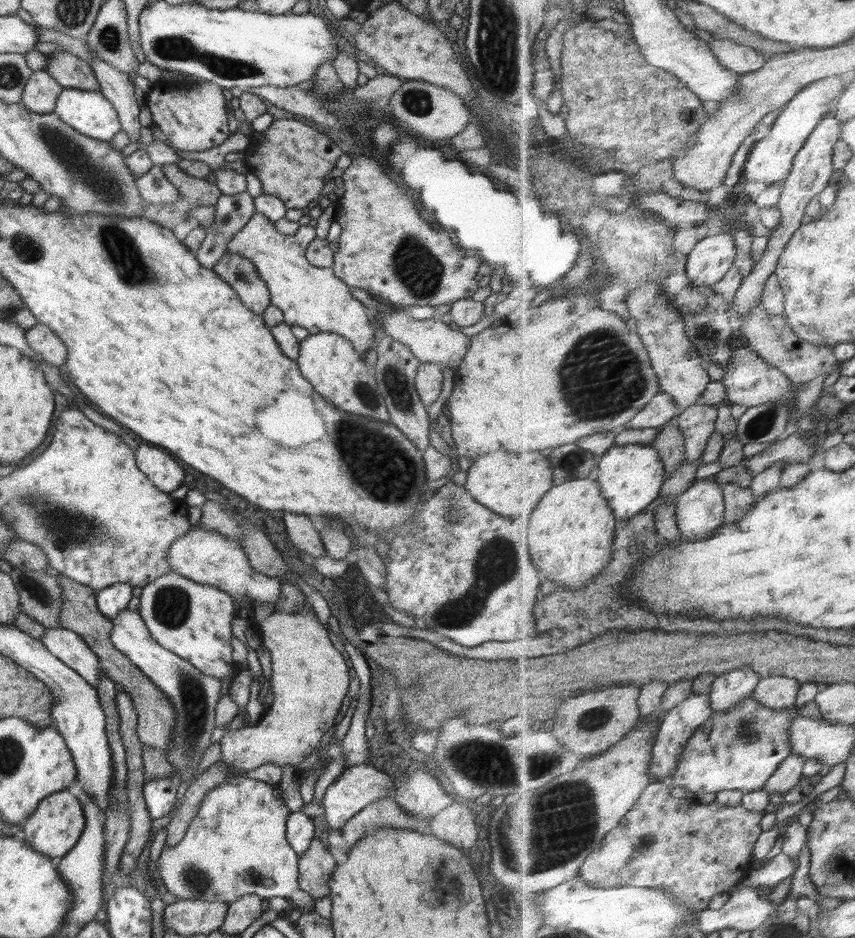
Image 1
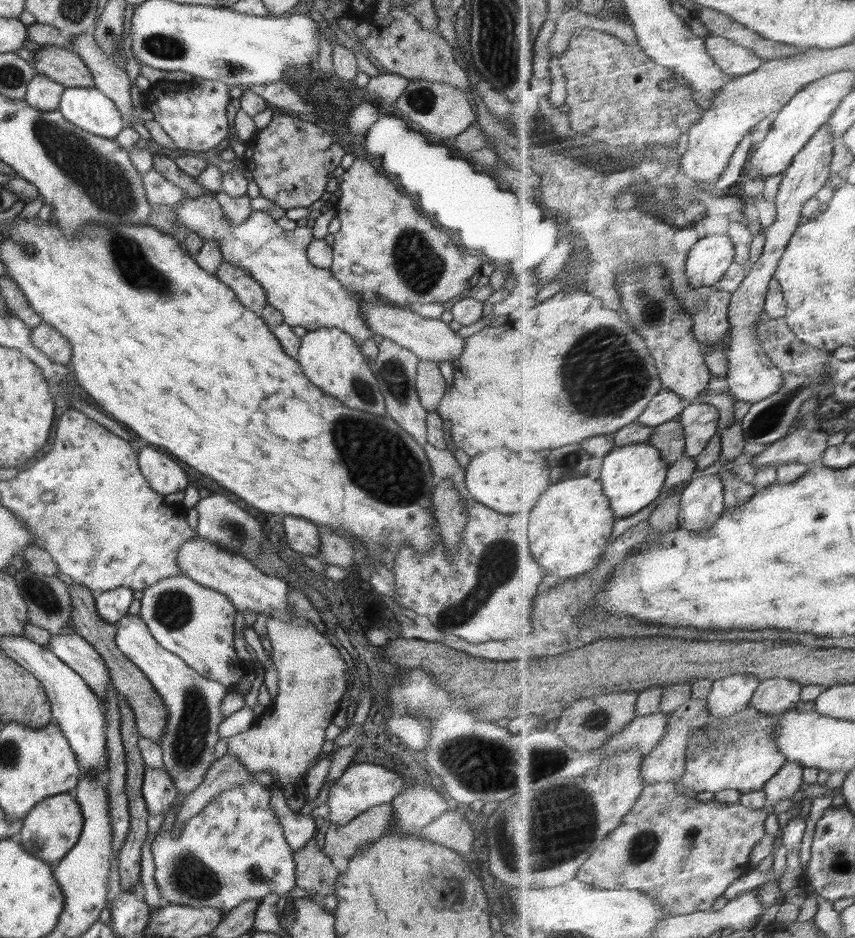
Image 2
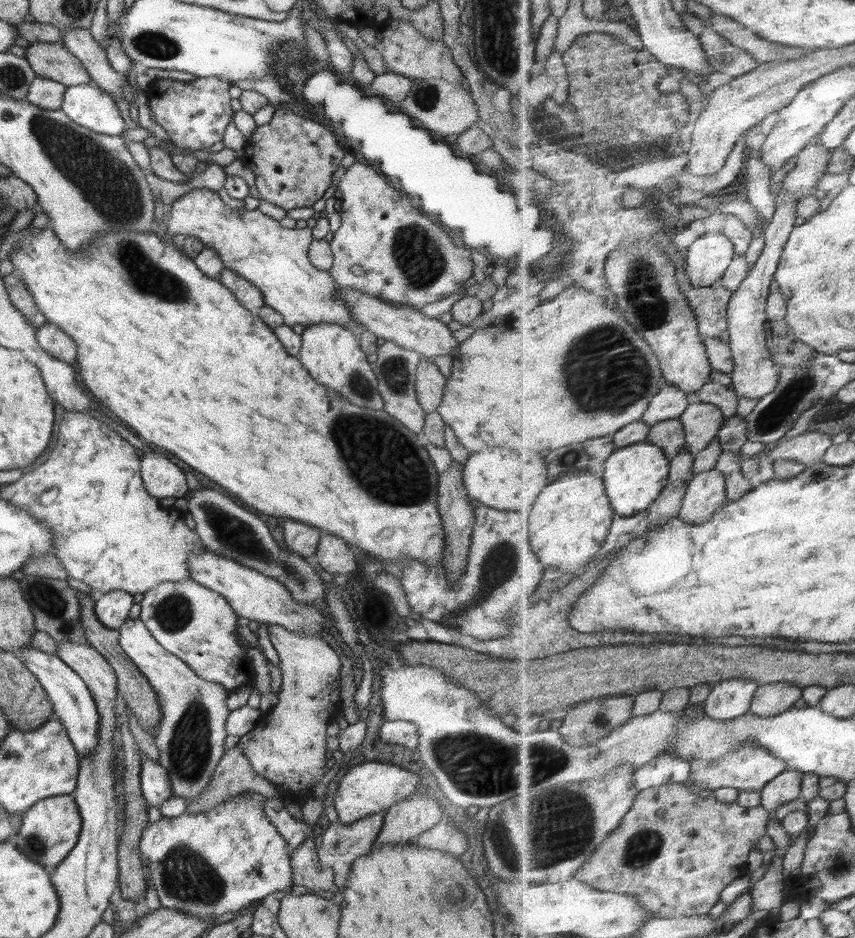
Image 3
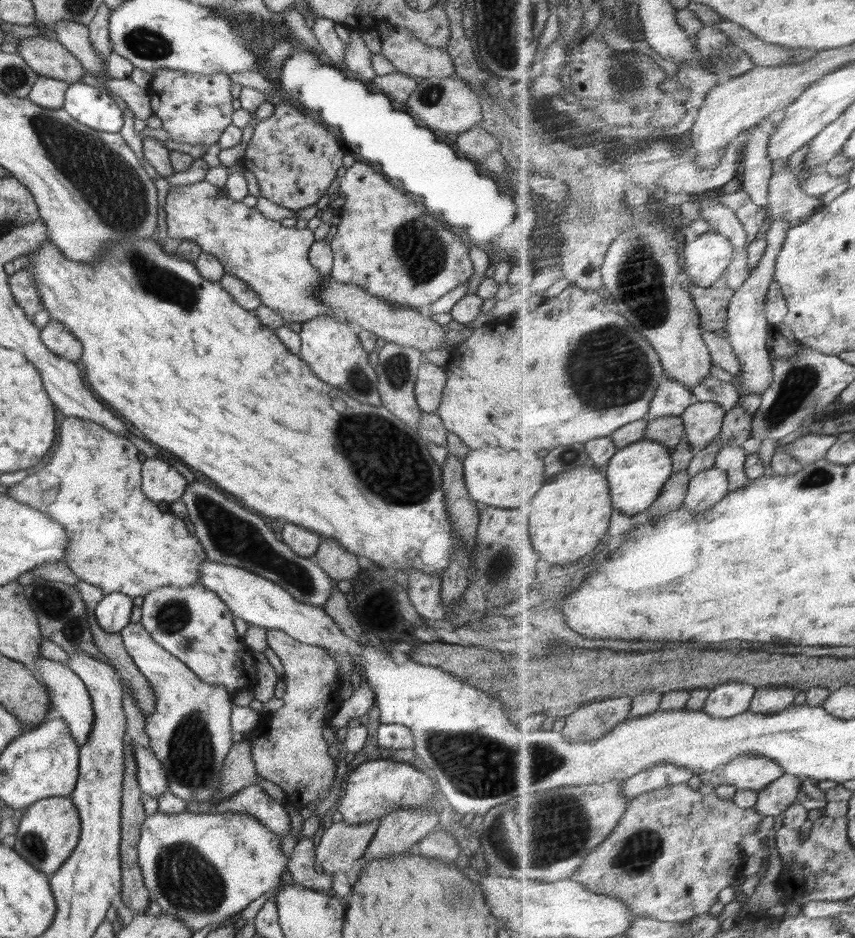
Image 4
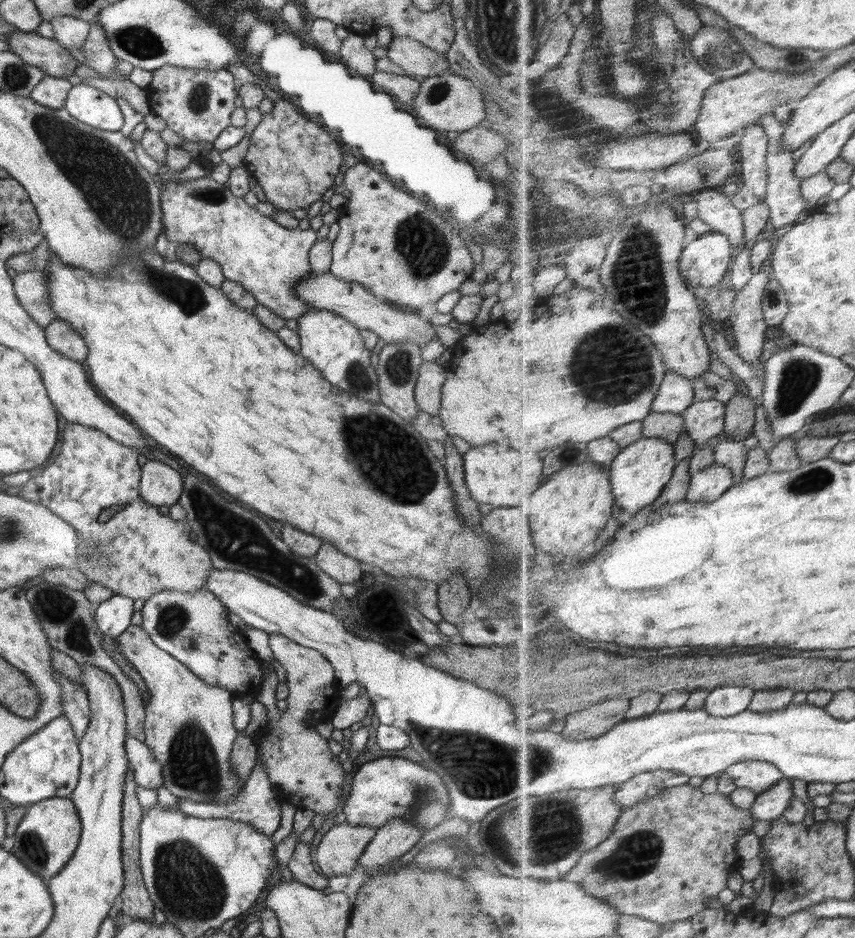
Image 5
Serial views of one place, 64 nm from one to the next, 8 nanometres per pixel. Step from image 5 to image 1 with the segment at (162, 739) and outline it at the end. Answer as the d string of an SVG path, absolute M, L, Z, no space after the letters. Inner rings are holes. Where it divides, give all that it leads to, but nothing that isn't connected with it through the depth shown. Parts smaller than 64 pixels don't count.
M125 608L112 622L110 642L114 648L124 654L132 664L135 664L173 704L176 713L175 725L172 740L168 743L168 748L164 753L168 764L179 770L180 782L187 782L193 778L196 768L202 762L204 751L212 742L212 733L216 727L214 725L216 722L214 708L220 699L221 679L202 674L187 660L157 644L139 611Z

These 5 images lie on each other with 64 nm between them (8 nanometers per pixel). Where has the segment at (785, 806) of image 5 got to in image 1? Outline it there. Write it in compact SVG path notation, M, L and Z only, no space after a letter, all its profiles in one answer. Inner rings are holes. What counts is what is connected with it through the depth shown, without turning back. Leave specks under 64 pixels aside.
M792 754L768 781L765 789L782 795L788 794L792 788L796 788L802 782L807 762L808 758L803 754Z

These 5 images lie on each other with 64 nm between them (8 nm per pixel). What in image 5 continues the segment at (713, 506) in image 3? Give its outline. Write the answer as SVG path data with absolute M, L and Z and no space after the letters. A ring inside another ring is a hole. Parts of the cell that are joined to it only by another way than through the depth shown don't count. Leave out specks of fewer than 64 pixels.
M716 463L693 477L686 498L694 502L712 502L724 496L735 483L734 471L729 466Z

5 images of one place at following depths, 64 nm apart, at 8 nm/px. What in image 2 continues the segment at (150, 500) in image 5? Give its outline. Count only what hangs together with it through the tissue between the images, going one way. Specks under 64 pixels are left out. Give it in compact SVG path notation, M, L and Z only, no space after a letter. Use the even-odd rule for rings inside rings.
M141 448L136 453L139 469L154 492L165 496L186 489L188 478L178 462L156 452L154 448Z

